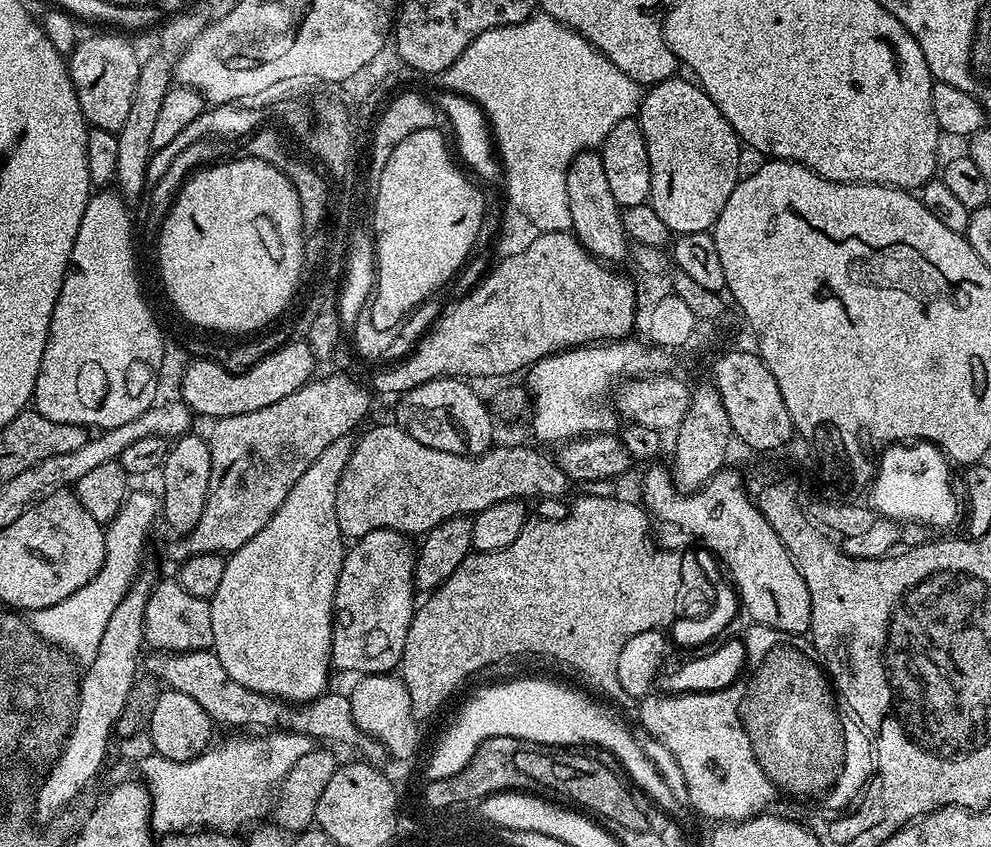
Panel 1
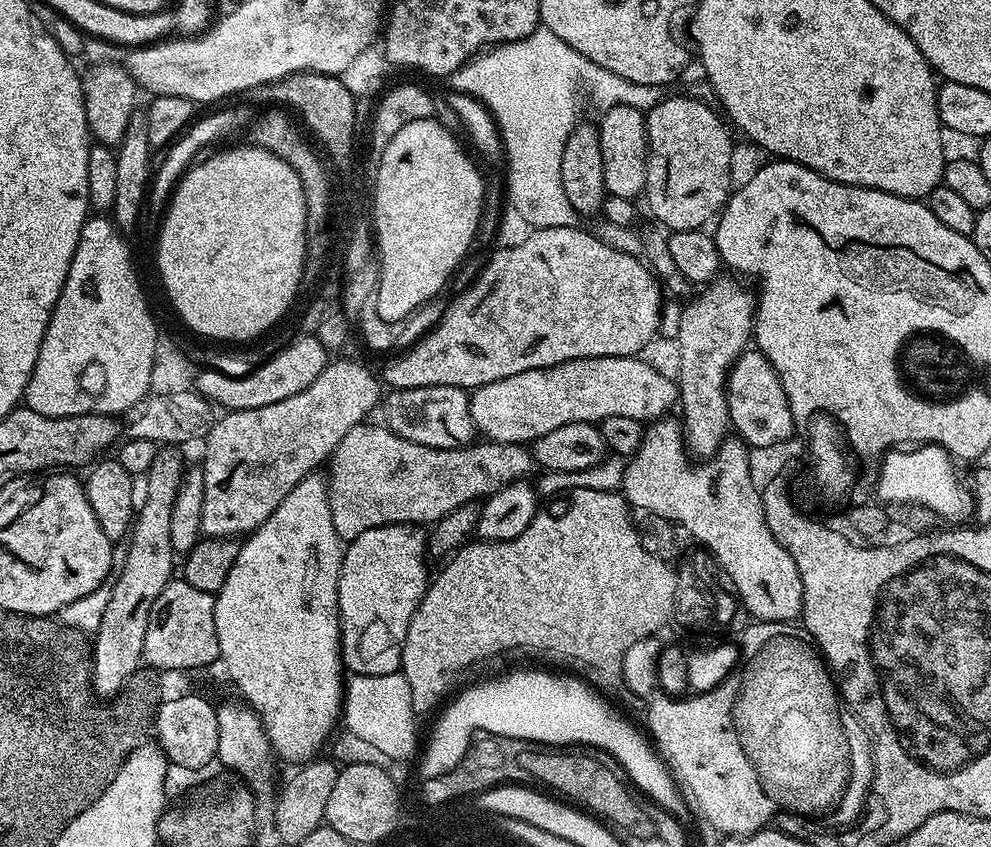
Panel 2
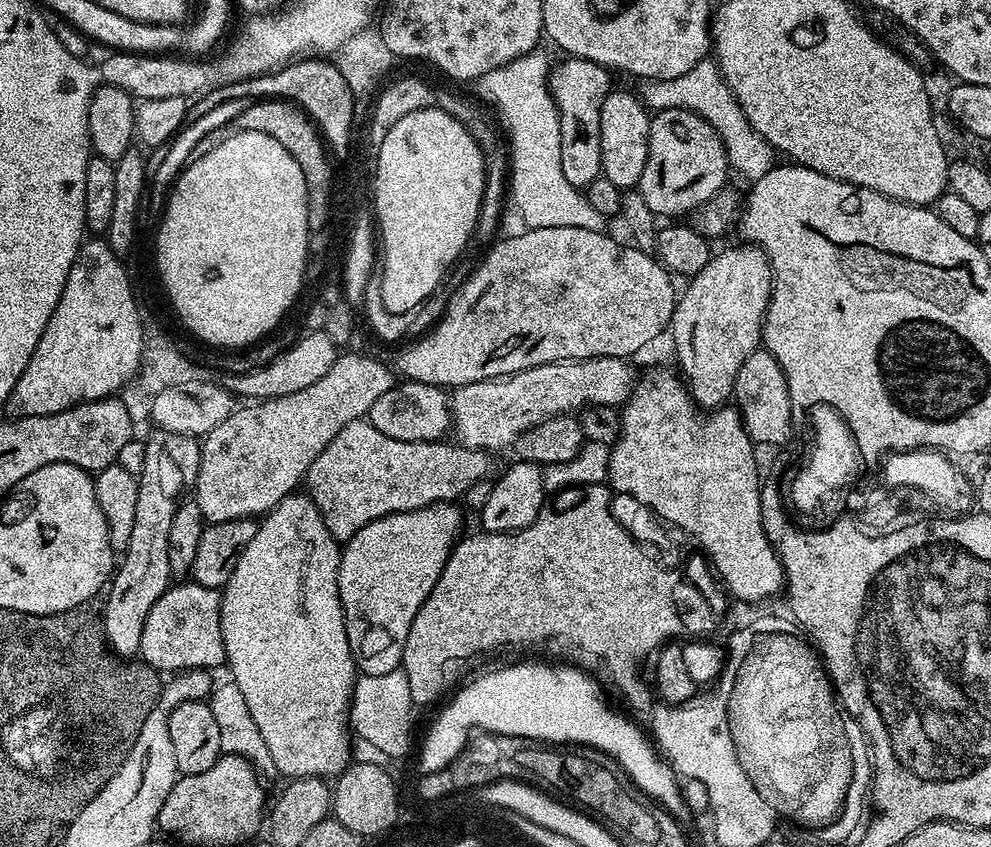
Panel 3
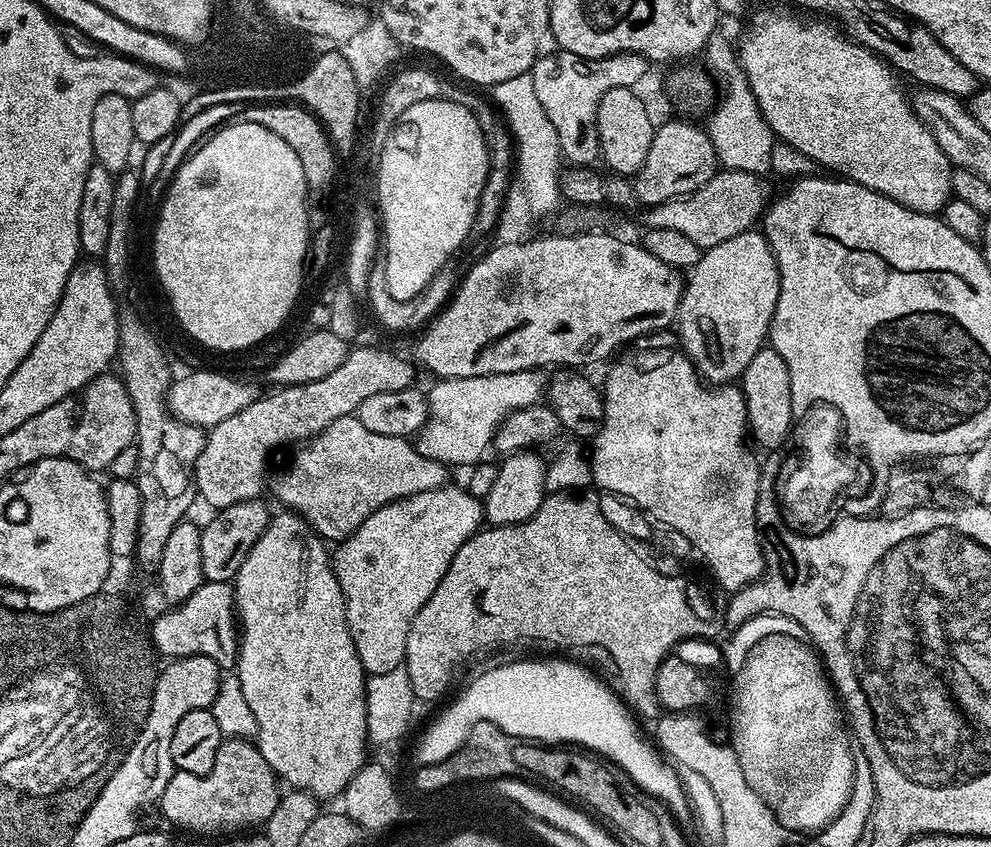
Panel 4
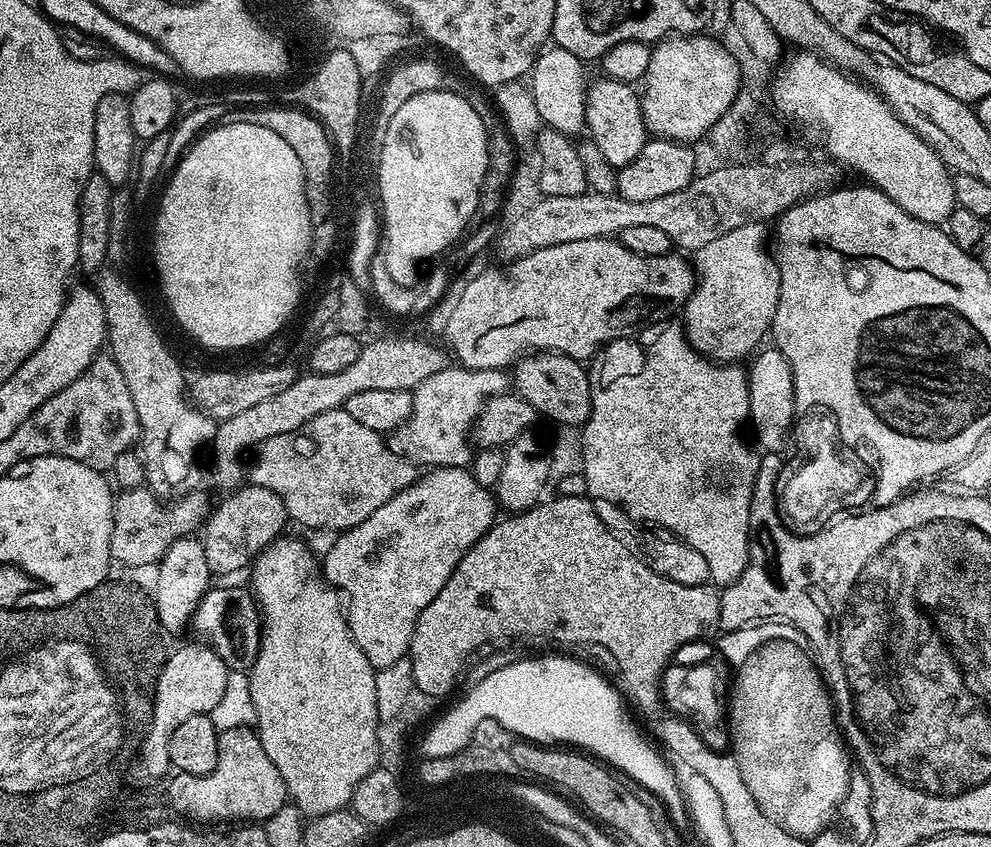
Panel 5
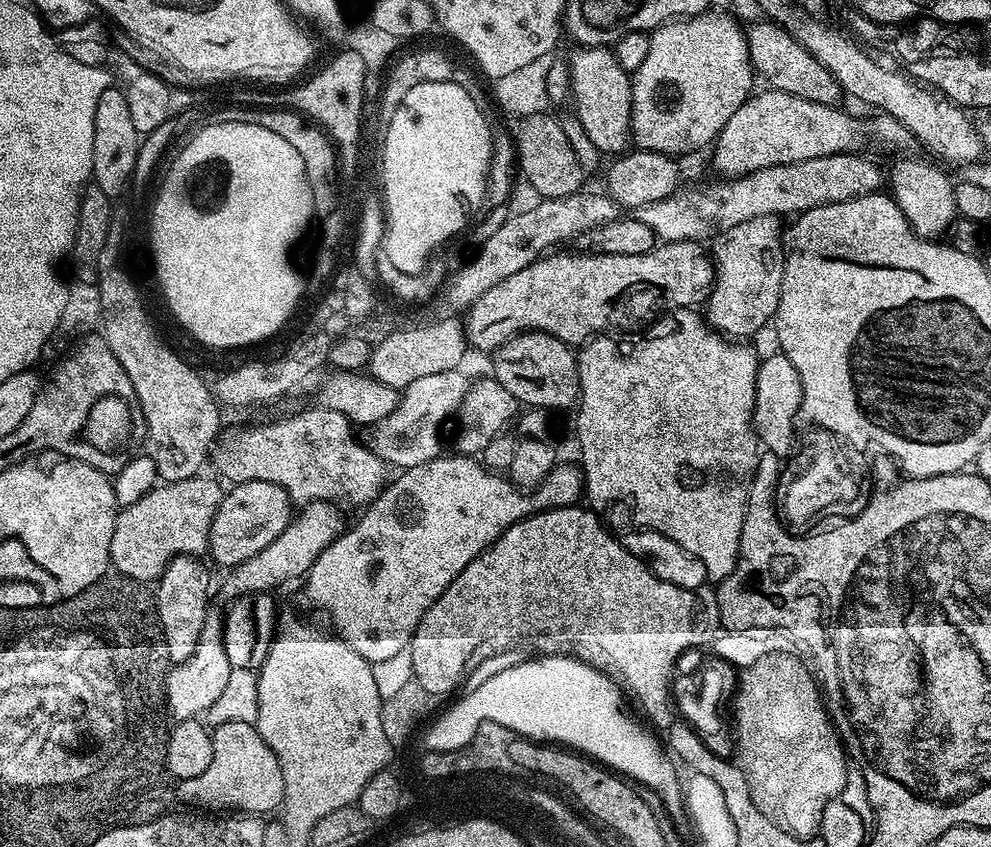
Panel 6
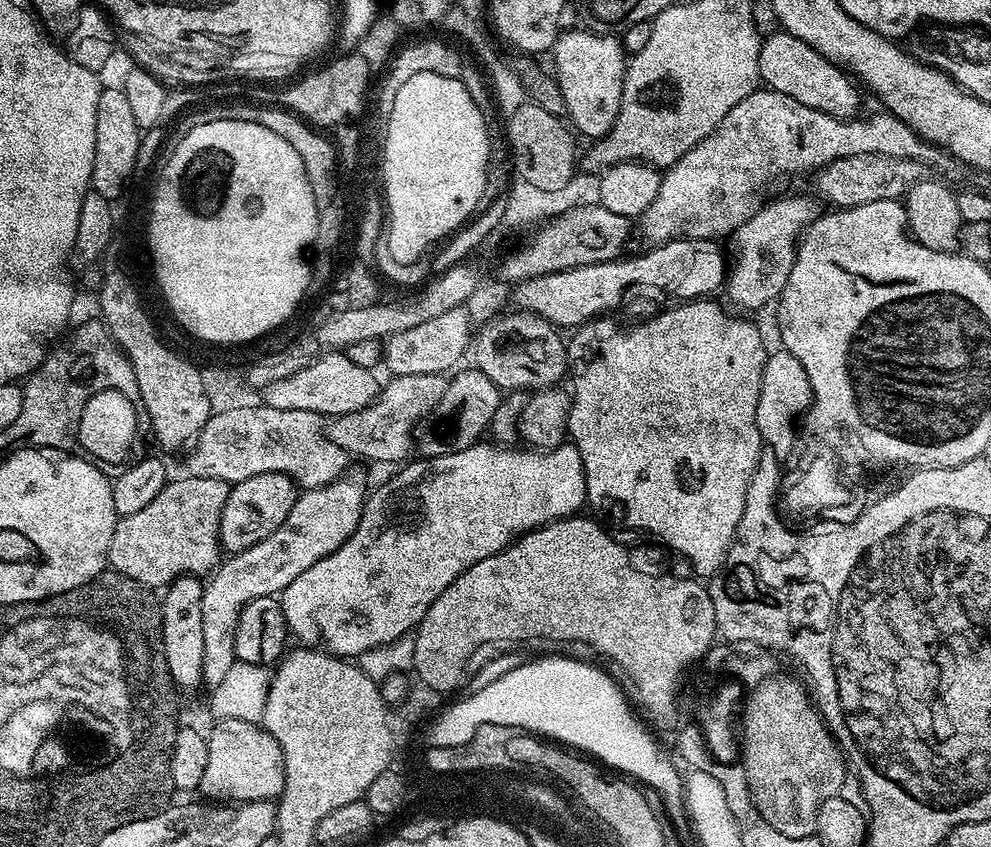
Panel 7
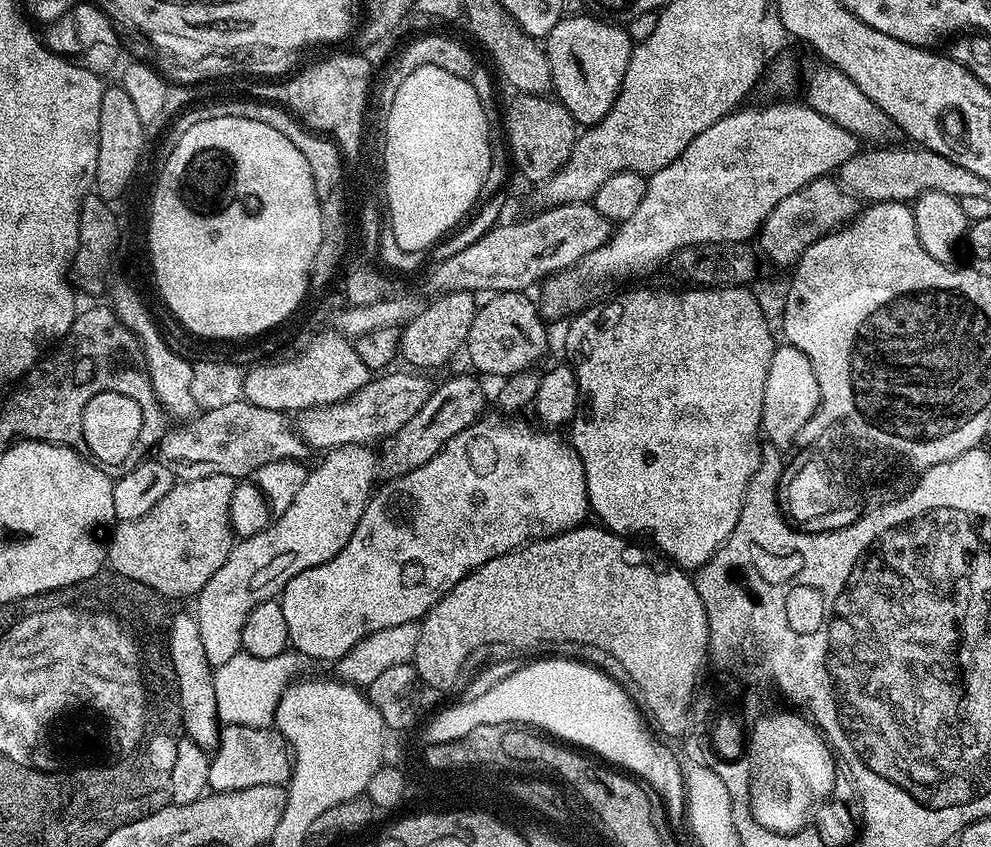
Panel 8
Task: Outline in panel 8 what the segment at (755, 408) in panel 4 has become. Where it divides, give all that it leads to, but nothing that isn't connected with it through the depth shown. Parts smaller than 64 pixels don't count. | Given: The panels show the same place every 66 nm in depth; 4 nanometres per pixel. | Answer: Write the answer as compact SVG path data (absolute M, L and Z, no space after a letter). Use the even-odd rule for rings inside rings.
M781 343L770 358L770 374L766 374L766 394L762 398L760 426L767 443L781 450L791 449L800 431L819 407L818 378L814 378L814 366L810 366L810 358L806 358L802 350L791 344Z

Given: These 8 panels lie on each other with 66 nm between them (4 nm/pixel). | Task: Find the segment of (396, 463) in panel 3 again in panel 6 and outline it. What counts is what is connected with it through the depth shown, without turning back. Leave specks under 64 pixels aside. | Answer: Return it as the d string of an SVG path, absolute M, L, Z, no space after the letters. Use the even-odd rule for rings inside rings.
M313 406L281 420L230 429L228 441L215 445L210 460L216 463L219 475L232 484L261 480L282 485L296 506L325 500L360 510L379 498L389 479L390 468L352 431L352 421L338 410Z

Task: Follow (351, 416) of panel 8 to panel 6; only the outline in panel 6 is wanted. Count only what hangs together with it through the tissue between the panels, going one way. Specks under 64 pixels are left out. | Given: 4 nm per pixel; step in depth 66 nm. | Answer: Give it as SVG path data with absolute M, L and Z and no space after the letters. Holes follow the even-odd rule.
M457 370L429 374L427 378L417 378L415 382L410 382L410 386L400 392L398 406L394 406L394 410L390 410L390 414L386 414L382 422L367 429L368 449L396 470L422 466L441 455L440 427L455 417L456 409L459 408L470 383L469 377L464 377L462 373L463 371Z

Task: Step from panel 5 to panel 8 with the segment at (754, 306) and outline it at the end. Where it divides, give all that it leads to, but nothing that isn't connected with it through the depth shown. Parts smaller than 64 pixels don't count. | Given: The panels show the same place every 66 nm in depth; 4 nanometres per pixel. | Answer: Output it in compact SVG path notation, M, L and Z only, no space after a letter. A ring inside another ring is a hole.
M821 178L810 182L802 186L802 190L794 190L790 198L782 198L782 202L778 202L774 210L770 210L758 233L759 251L768 255L770 263L787 269L795 265L800 255L811 244L818 242L818 238L849 223L858 212L855 203L857 204L857 201L835 179Z

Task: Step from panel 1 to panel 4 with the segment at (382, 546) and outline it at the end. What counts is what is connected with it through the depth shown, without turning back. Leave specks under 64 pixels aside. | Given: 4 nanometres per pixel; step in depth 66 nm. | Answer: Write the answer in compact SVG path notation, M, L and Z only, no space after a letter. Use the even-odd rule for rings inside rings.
M452 487L435 488L374 510L374 514L370 514L370 518L366 518L366 522L354 530L354 534L342 541L337 552L335 549L334 567L342 586L344 603L348 606L350 634L368 676L386 674L386 670L403 665L406 634L410 634L410 622L414 622L414 614L418 614L418 610L426 606L430 594L438 590L438 582L442 582L442 574L450 570L454 554L458 554L461 546L474 533L481 531L485 523L483 503L471 496L467 487Z

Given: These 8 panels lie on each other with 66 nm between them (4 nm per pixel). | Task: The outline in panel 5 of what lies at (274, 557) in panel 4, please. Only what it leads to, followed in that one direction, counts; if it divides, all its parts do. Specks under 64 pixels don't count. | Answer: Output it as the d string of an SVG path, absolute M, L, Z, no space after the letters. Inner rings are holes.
M284 534L273 540L257 556L250 568L250 572L252 572L250 591L256 597L257 604L260 605L261 625L260 649L254 658L250 671L247 673L247 677L250 682L250 698L254 698L254 706L256 707L254 728L262 742L262 750L266 750L266 754L270 754L270 762L274 762L274 766L278 766L278 774L282 774L282 782L286 782L289 801L301 814L311 818L347 809L352 803L352 795L358 786L358 782L362 782L362 778L366 778L366 774L370 774L377 768L379 758L378 719L380 716L374 698L376 672L372 663L366 658L366 654L362 654L358 642L354 642L354 638L350 634L348 617L342 607L341 593L324 579L322 564L318 556L315 556L302 541L295 540L294 537L288 535Z

